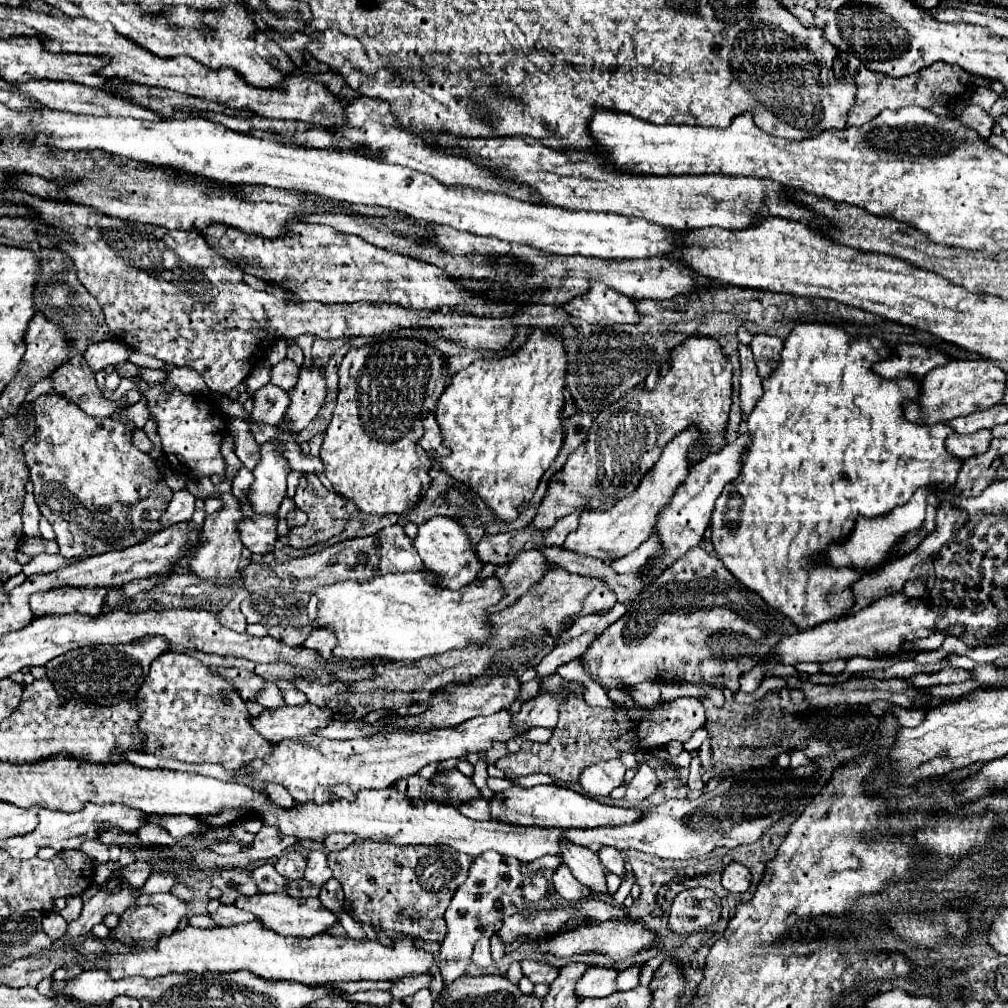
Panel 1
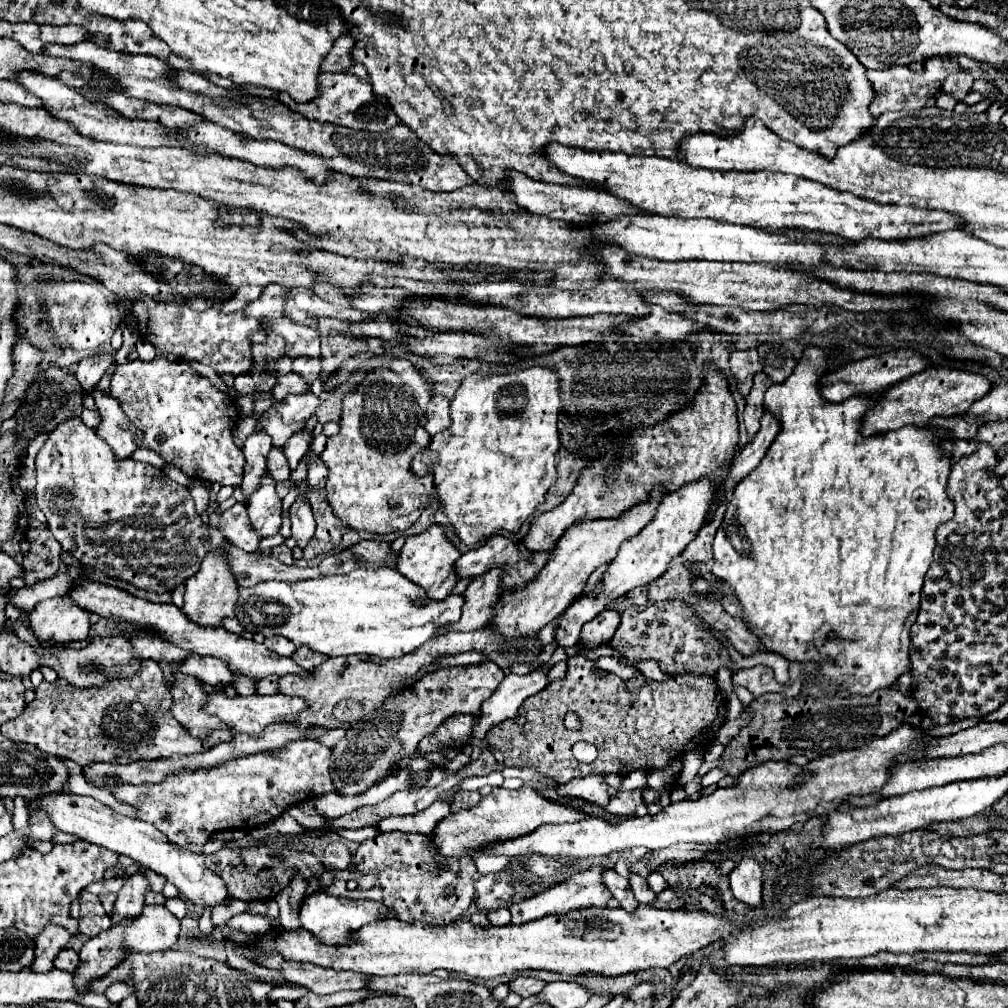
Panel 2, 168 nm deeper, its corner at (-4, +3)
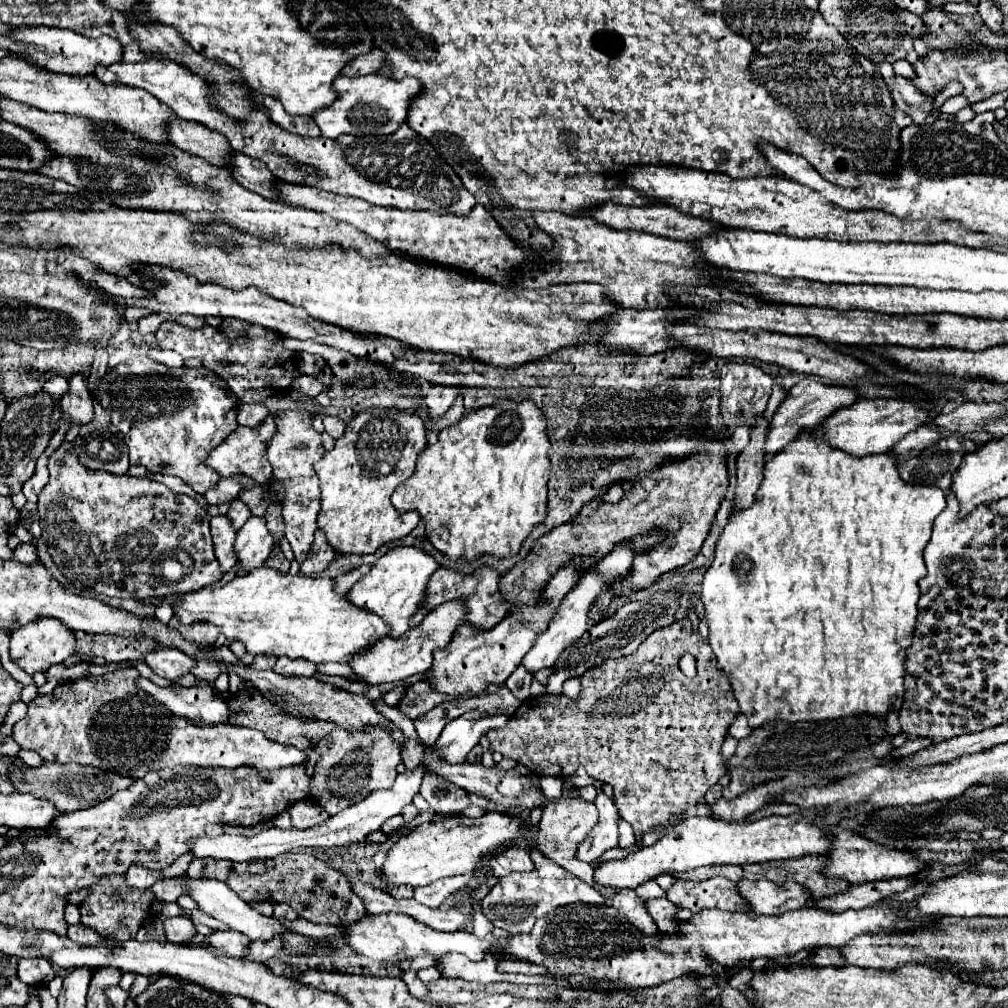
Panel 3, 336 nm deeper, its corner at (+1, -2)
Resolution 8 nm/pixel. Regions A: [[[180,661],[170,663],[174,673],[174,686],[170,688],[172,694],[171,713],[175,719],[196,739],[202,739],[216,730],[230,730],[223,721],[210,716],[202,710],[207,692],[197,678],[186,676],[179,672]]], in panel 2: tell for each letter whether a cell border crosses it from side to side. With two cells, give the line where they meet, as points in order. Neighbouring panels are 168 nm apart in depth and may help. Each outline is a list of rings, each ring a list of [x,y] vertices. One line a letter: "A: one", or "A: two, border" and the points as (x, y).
A: one

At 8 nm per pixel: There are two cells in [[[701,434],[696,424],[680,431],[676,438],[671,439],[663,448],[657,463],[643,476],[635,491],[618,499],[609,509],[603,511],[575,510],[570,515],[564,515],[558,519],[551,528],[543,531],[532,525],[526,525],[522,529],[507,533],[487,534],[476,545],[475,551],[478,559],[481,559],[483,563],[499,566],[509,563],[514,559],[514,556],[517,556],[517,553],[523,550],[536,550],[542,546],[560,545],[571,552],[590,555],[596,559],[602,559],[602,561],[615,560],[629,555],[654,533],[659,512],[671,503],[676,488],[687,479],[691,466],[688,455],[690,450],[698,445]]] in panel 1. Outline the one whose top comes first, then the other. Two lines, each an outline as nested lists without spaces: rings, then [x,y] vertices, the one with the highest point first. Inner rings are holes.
[[[696,424],[680,431],[676,438],[671,439],[663,448],[657,463],[643,476],[633,493],[618,499],[609,509],[603,511],[582,510],[579,516],[579,526],[576,531],[567,535],[564,548],[571,552],[583,553],[606,561],[625,557],[637,549],[643,541],[647,541],[649,536],[654,533],[659,512],[671,503],[676,488],[687,479],[691,466],[688,455],[690,450],[698,445],[701,434]]]
[[[582,509],[558,519],[549,529],[541,531],[532,525],[507,533],[487,534],[478,541],[475,551],[483,563],[496,566],[507,564],[523,550],[536,550],[542,546],[564,546],[569,533],[579,526]]]

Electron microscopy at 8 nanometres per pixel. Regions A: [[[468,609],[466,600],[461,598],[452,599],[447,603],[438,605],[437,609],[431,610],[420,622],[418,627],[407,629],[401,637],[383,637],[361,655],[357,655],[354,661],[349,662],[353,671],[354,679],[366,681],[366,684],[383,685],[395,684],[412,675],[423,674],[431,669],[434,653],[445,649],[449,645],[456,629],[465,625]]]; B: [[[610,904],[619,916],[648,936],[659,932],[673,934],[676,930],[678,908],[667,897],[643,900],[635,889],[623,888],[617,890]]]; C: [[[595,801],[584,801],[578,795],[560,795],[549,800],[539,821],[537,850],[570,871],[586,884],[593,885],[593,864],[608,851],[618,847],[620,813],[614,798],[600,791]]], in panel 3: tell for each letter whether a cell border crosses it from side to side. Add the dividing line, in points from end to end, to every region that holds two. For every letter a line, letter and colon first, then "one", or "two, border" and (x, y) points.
A: one
B: two, border (644, 900), (645, 911), (659, 931)
C: two, border (594, 802), (598, 818), (576, 847), (575, 853), (580, 860), (592, 864)

